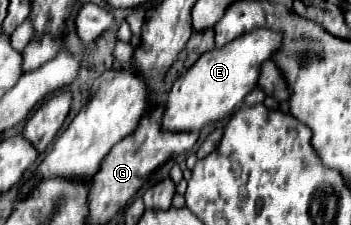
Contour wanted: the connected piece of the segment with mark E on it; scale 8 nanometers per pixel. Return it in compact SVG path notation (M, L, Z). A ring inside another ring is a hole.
M251 30L233 42L225 44L223 50L213 48L205 52L185 74L181 74L171 90L161 118L161 130L167 132L195 132L209 122L227 120L241 104L247 92L257 86L259 66L271 58L281 46L281 34L273 30Z

